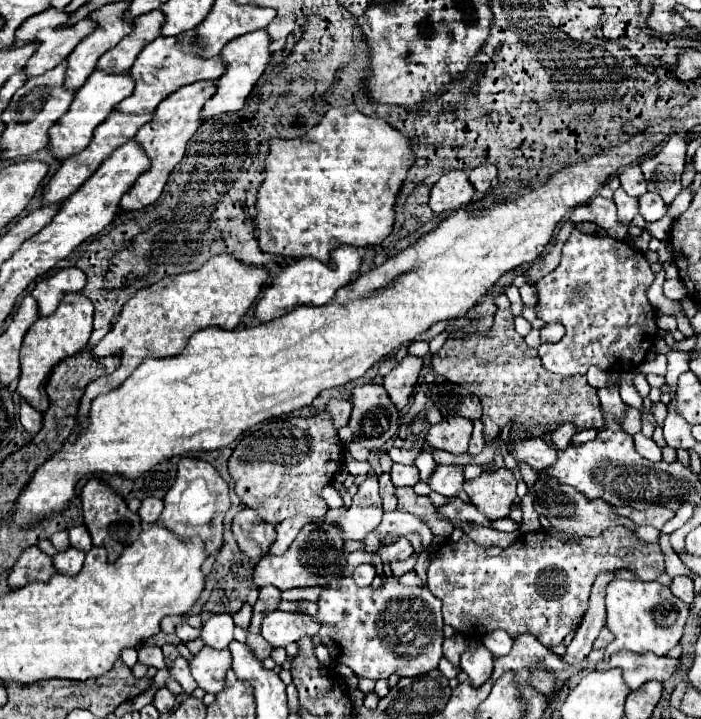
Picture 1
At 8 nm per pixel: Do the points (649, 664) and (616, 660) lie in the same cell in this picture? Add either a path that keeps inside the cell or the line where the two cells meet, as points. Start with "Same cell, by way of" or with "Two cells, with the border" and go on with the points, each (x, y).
Same cell, by way of (632, 662)

